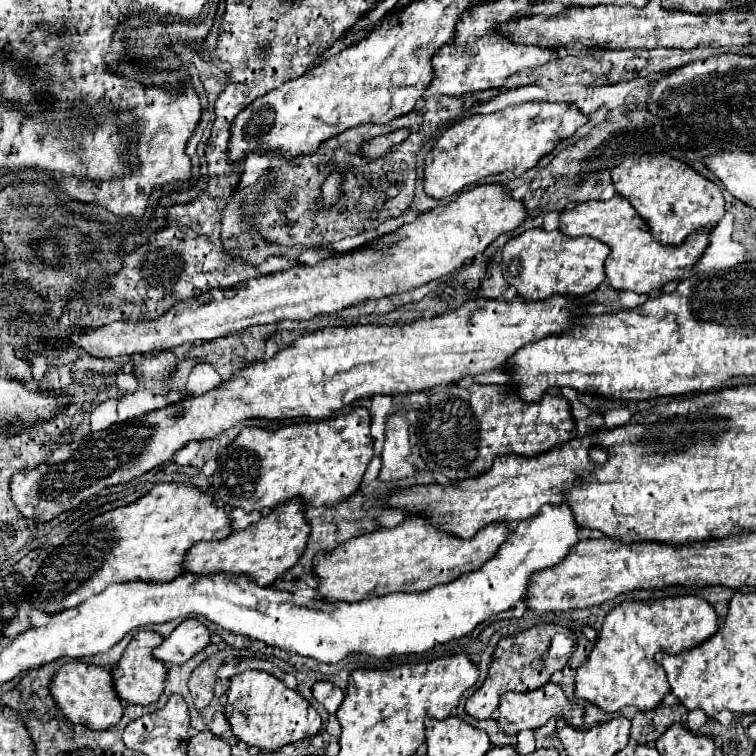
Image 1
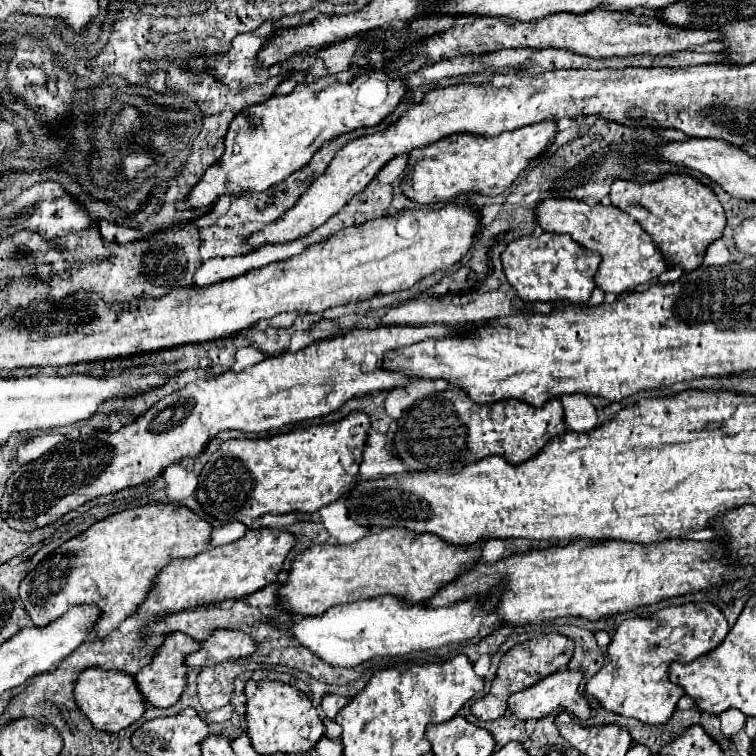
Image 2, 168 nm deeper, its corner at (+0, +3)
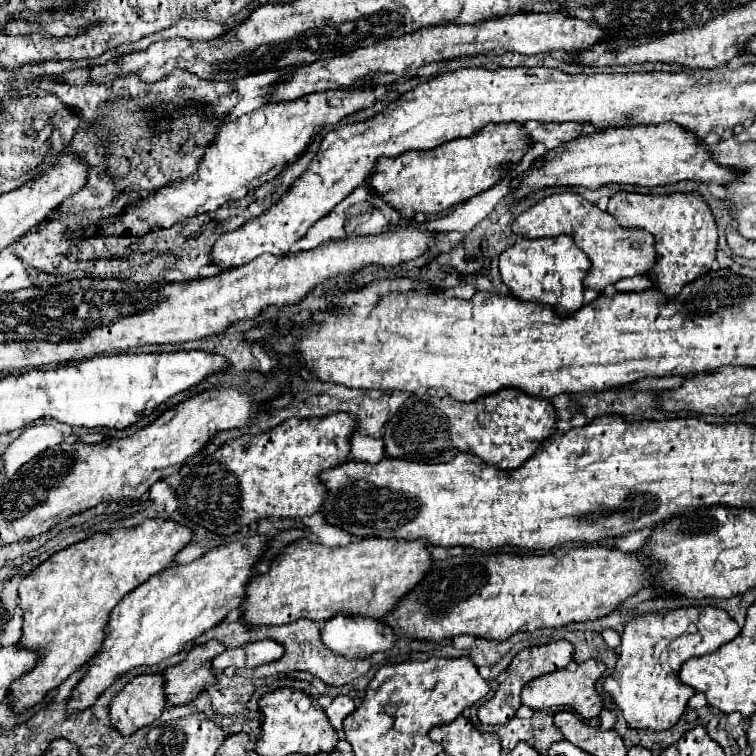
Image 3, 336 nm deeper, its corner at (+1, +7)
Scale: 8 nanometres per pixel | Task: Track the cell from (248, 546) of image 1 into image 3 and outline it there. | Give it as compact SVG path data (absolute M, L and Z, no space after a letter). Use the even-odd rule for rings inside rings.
M247 536L213 548L191 564L175 564L129 592L113 608L105 626L101 650L89 662L85 676L71 692L67 704L69 714L91 708L111 684L133 668L159 664L161 660L183 652L187 644L217 626L245 600L245 584L251 580L253 566L265 550L265 536Z

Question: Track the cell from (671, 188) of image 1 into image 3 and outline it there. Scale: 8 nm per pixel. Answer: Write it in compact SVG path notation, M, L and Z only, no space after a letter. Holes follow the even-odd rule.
M617 192L607 206L607 212L619 222L623 228L641 228L653 234L655 238L655 264L649 268L643 276L651 280L651 286L661 290L665 298L675 298L681 288L711 270L711 264L715 260L717 252L717 224L711 208L707 202L695 192L695 194L665 194L665 196L653 196L653 194L629 194L629 192Z

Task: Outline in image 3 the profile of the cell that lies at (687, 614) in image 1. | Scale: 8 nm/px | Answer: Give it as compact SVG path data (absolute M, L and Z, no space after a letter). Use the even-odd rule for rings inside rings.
M705 606L705 608L677 608L665 616L661 614L645 614L641 618L631 620L625 626L625 632L621 636L621 654L615 666L613 676L609 676L605 680L605 690L613 696L615 704L621 708L627 724L631 728L649 728L649 730L669 730L673 728L679 718L683 716L689 698L695 694L695 690L687 684L683 684L679 680L679 670L681 664L687 662L693 656L703 656L709 652L715 652L719 646L727 644L729 640L733 640L737 634L741 632L741 628L737 626L737 622L733 622L733 618L729 618L729 614L725 614L725 610L715 608L715 606ZM695 626L695 632L689 634L687 628Z

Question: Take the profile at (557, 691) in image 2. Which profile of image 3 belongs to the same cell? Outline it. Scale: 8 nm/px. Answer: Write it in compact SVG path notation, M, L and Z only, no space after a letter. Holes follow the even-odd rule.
M589 660L579 664L577 668L565 668L553 674L545 674L541 678L535 678L533 682L529 682L525 686L525 690L521 692L521 700L525 706L533 708L533 710L541 710L541 708L553 708L553 706L567 706L573 712L581 714L583 718L591 720L597 718L601 708L603 708L603 698L597 692L597 682L605 672L605 664L599 660Z

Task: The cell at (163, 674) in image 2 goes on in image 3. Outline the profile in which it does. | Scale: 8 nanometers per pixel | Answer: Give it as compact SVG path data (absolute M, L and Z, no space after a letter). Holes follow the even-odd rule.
M211 640L203 646L195 646L187 660L165 670L165 690L169 704L189 704L203 690L213 686L217 680L213 678L211 660L221 654L225 646L217 640Z

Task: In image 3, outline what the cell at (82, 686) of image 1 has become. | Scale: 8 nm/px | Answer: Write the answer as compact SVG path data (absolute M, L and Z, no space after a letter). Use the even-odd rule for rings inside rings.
M145 674L133 678L111 706L111 722L123 734L131 736L139 728L149 726L165 710L165 678L161 674Z

